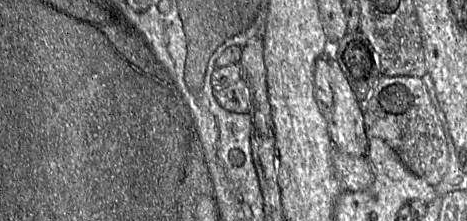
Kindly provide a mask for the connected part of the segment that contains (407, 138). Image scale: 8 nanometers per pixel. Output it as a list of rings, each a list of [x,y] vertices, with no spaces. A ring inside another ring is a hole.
[[[381,75],[362,107],[368,139],[384,140],[412,173],[430,185],[441,182],[449,167],[448,146],[440,118],[421,78]]]

